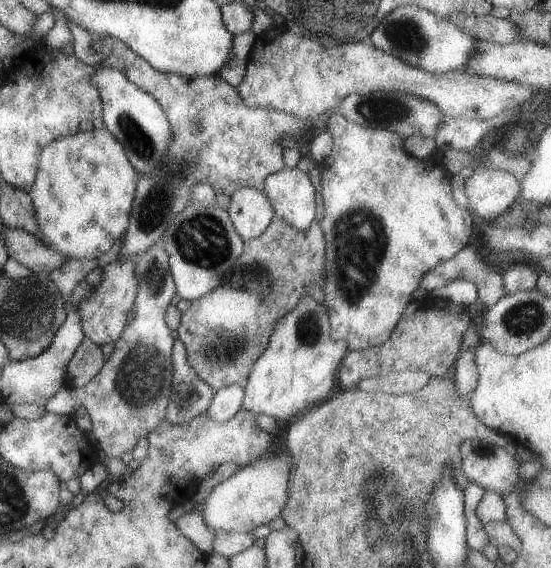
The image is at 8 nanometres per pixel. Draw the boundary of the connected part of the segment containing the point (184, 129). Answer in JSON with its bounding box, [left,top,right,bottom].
[117,57,312,260]

